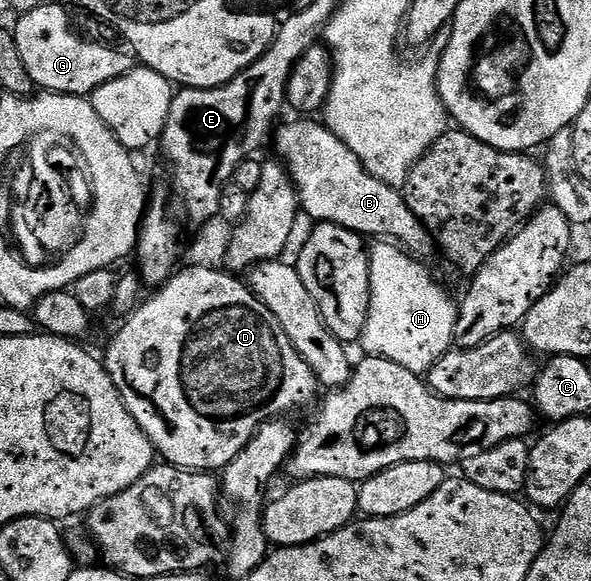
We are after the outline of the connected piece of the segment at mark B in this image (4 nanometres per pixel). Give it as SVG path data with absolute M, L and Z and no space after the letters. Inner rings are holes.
M307 117L296 120L296 123L284 122L274 132L273 147L275 143L275 151L280 155L276 156L295 182L302 214L315 223L341 225L364 237L372 235L370 238L375 241L397 241L407 254L420 261L430 260L437 248L423 222L403 200L402 190L372 177L365 165L361 165L357 153L322 122Z

